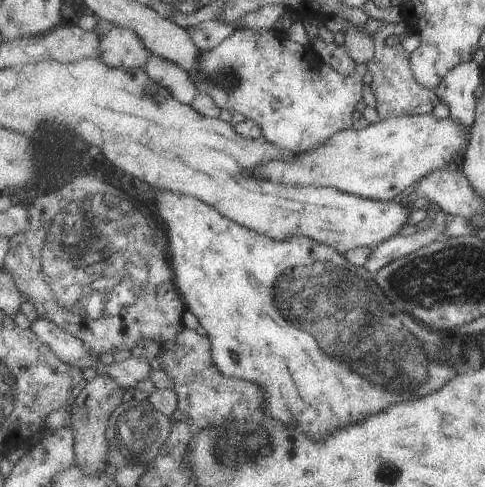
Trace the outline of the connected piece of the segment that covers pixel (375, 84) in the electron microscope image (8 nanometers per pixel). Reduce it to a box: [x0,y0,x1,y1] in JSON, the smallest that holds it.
[367,22,440,120]

